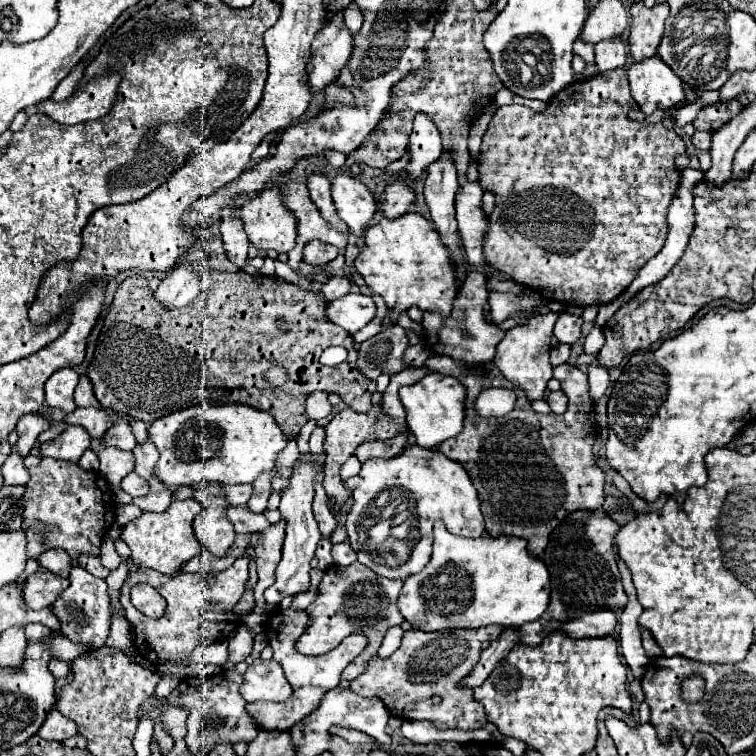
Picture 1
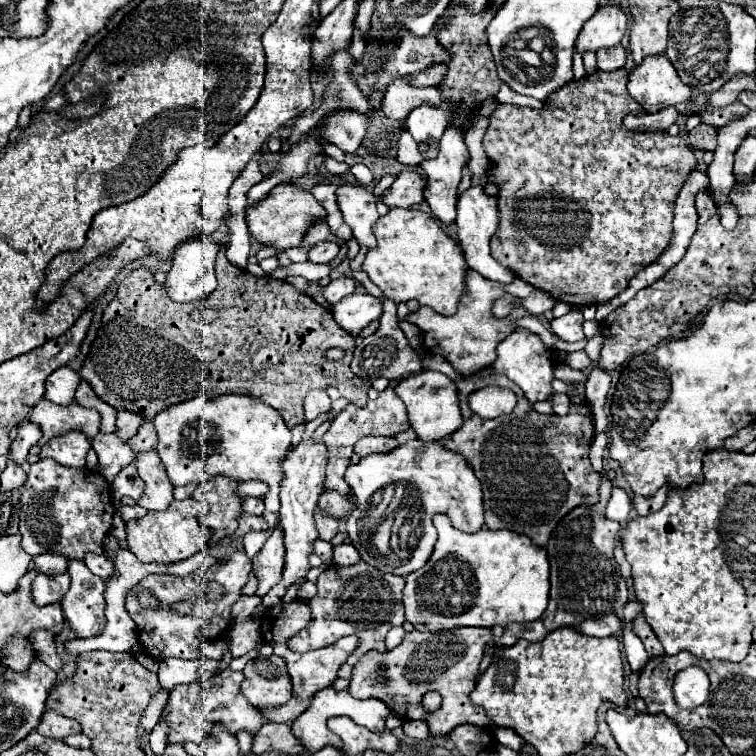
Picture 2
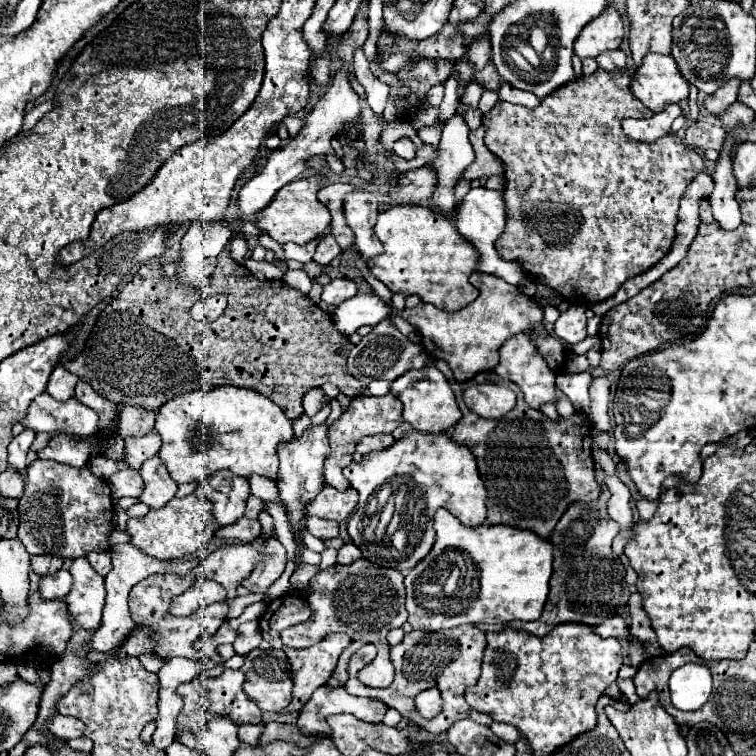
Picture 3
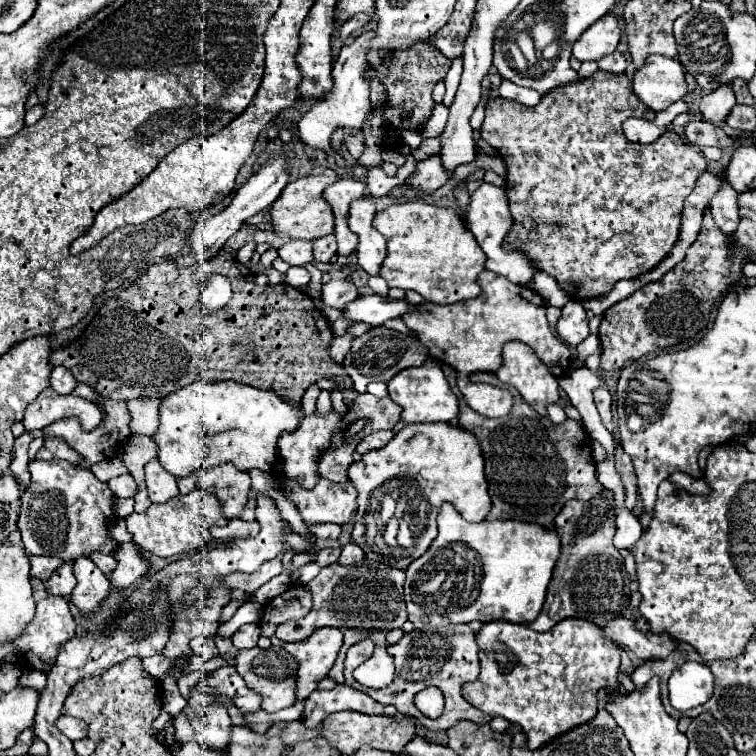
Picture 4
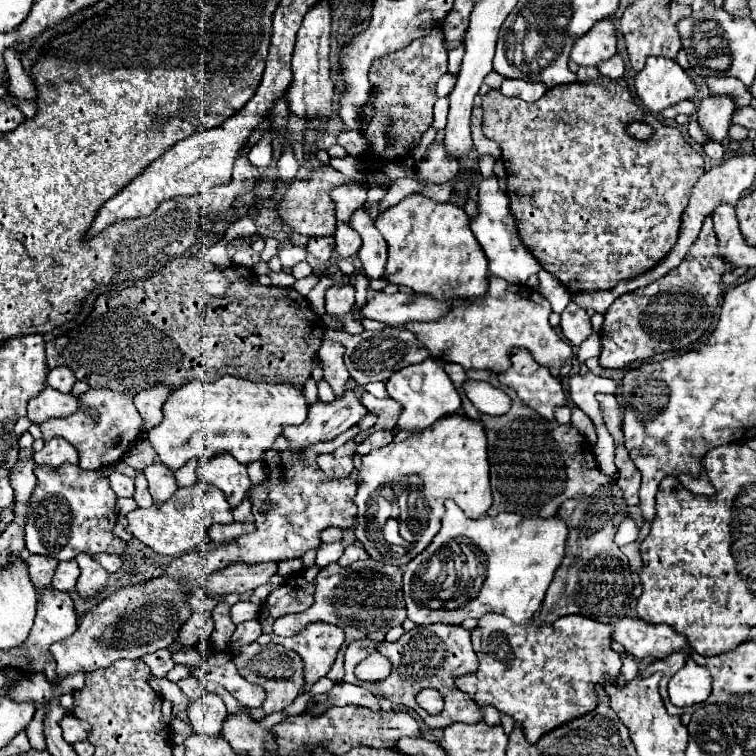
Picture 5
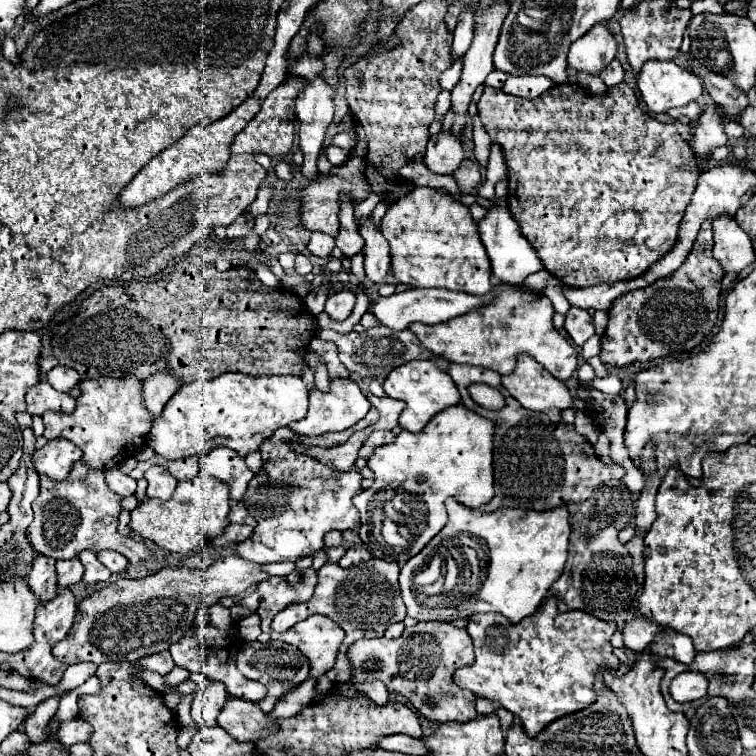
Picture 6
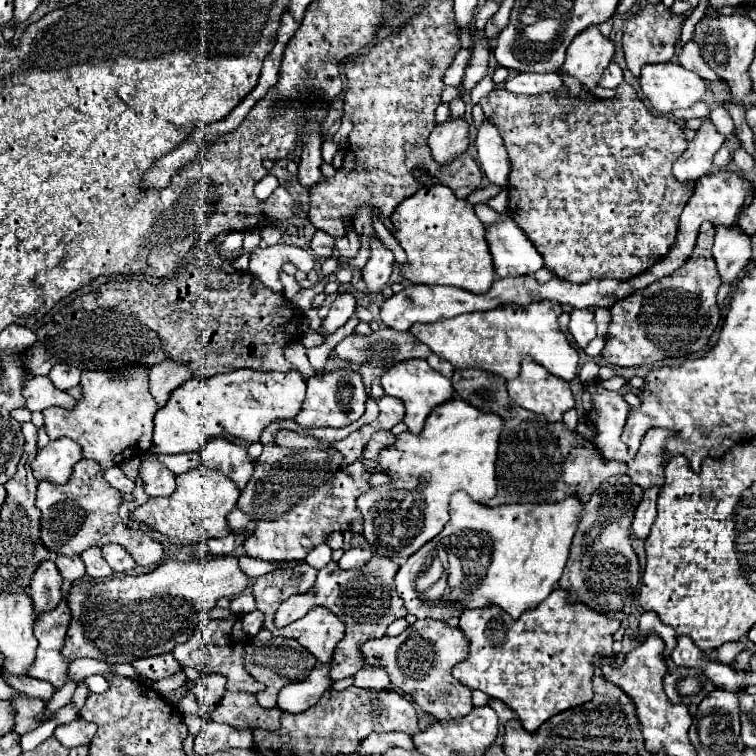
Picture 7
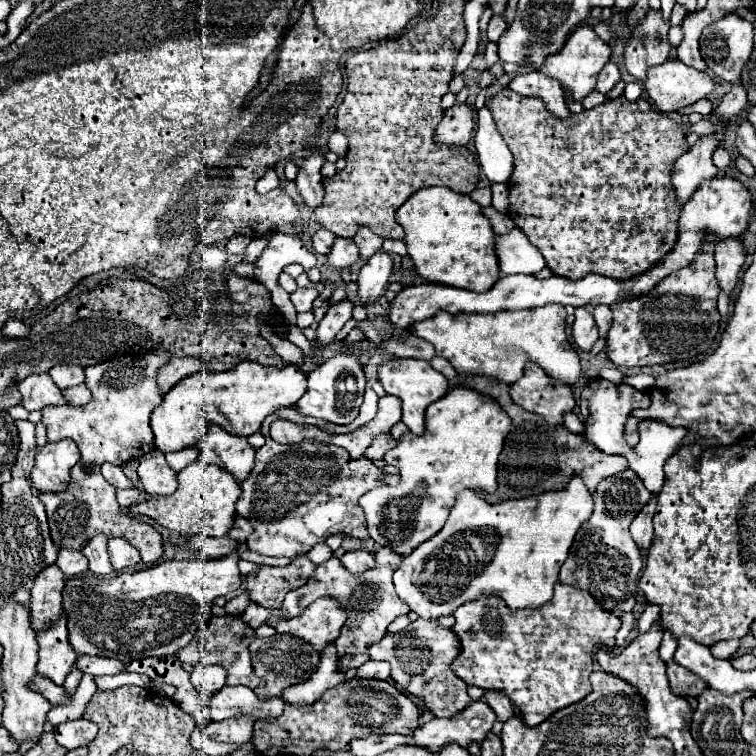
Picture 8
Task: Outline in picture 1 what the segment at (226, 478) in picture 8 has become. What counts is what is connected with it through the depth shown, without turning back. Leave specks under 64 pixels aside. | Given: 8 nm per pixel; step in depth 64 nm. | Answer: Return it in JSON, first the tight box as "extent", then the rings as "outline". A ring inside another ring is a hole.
{"extent":[120,498,202,576],"outline":[[[190,498],[190,500],[172,500],[170,508],[162,514],[142,514],[140,518],[128,522],[122,528],[120,538],[130,546],[132,550],[132,560],[138,568],[152,568],[168,576],[176,576],[180,568],[194,558],[196,554],[202,552],[202,546],[198,538],[194,536],[194,516],[200,512],[200,502]]]}

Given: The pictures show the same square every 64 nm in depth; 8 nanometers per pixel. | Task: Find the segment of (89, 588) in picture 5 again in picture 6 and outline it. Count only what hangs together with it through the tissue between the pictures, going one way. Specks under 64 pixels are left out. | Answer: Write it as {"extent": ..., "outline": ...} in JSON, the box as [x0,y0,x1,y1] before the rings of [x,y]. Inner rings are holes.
{"extent":[80,550,110,586],"outline":[[[84,550],[80,552],[80,562],[84,564],[84,576],[82,576],[82,582],[86,586],[92,586],[92,584],[98,584],[98,582],[106,582],[110,578],[110,570],[98,562],[96,558],[96,552],[90,552],[90,550]]]}

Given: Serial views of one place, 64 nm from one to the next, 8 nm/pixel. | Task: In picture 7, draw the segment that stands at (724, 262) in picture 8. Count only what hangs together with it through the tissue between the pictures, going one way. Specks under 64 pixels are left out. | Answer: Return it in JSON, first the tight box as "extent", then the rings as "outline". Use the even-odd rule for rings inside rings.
{"extent":[712,226,752,282],"outline":[[[716,226],[712,254],[724,282],[734,282],[738,274],[748,266],[752,258],[750,236],[740,228],[724,228]]]}

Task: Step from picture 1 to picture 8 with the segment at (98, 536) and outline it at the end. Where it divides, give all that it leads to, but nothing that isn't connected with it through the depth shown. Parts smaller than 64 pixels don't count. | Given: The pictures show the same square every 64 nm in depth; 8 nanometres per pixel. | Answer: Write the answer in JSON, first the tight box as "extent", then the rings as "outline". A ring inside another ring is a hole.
{"extent":[40,462,164,566],"outline":[[[78,462],[72,468],[72,480],[70,480],[68,488],[64,492],[56,492],[56,496],[52,496],[52,492],[40,492],[40,502],[46,508],[50,536],[52,536],[52,542],[58,544],[58,548],[82,550],[84,544],[88,544],[88,540],[92,540],[92,536],[106,534],[112,538],[120,536],[120,538],[132,540],[132,544],[136,544],[136,548],[140,552],[142,562],[148,566],[158,562],[164,552],[162,536],[152,526],[146,526],[138,518],[124,516],[120,512],[120,506],[116,502],[116,488],[104,480],[104,476],[100,474],[98,468],[86,470],[84,464]]]}

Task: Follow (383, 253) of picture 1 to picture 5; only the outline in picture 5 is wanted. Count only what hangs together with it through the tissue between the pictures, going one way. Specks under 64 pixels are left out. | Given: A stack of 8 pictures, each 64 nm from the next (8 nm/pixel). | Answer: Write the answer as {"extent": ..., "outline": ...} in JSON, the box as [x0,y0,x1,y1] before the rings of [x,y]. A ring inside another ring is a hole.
{"extent":[374,194,488,300],"outline":[[[414,194],[384,210],[374,220],[388,242],[388,262],[384,278],[390,284],[412,288],[418,294],[432,294],[436,300],[474,298],[488,290],[488,260],[470,230],[470,218],[460,206],[438,204]]]}

